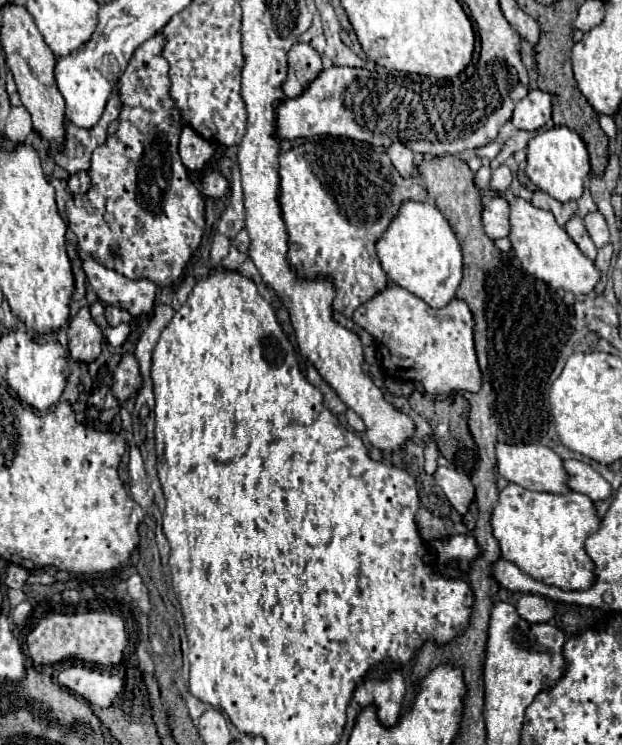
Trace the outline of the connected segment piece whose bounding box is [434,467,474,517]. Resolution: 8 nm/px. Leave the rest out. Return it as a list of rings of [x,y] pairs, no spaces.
[[[438,467],[434,473],[434,481],[444,491],[450,505],[464,517],[468,511],[468,505],[474,499],[474,485],[470,483],[470,479],[466,475],[460,475],[454,469]]]

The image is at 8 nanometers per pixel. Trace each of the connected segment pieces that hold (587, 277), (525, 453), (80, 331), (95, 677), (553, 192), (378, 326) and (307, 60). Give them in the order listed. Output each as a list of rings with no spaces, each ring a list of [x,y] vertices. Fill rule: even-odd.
[[[508,197],[510,203],[510,243],[516,259],[522,263],[524,271],[536,279],[542,279],[554,289],[578,293],[590,293],[596,283],[600,281],[600,271],[596,269],[594,261],[582,255],[576,243],[568,237],[564,227],[560,227],[550,211],[534,207],[530,201],[522,197]]]
[[[540,443],[528,445],[496,445],[496,459],[498,459],[498,473],[508,481],[514,481],[530,491],[548,491],[548,493],[568,493],[566,487],[566,471],[562,467],[562,459],[548,447]]]
[[[84,307],[70,321],[68,327],[68,351],[70,357],[78,363],[92,363],[102,349],[102,331],[92,321],[90,311]]]
[[[70,665],[62,669],[58,673],[58,681],[74,695],[84,697],[88,703],[98,707],[110,707],[114,697],[124,687],[124,681],[109,671],[94,671],[81,665]]]
[[[552,127],[548,131],[536,133],[526,147],[526,175],[528,179],[548,193],[550,197],[566,203],[572,199],[578,199],[584,191],[582,181],[590,173],[590,163],[588,163],[588,151],[580,135],[568,127]]]
[[[392,283],[370,301],[362,303],[354,311],[352,321],[366,329],[376,341],[386,375],[418,381],[430,395],[480,389],[482,371],[476,361],[472,339],[474,321],[464,301],[454,299],[442,309],[432,309],[420,297]]]
[[[294,43],[288,51],[288,75],[282,83],[286,97],[300,95],[312,79],[322,71],[320,53],[314,51],[308,43]]]

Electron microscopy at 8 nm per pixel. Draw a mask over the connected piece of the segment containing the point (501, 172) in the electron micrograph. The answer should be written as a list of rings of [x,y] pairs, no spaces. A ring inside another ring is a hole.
[[[500,165],[498,169],[492,171],[492,189],[494,191],[504,193],[510,187],[510,181],[512,181],[512,175],[510,175],[510,169],[506,165]]]

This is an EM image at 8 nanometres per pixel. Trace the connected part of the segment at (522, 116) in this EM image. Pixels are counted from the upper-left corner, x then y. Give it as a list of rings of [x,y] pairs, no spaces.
[[[540,89],[530,91],[522,101],[518,101],[512,123],[524,131],[538,131],[552,125],[550,93],[544,93]]]

